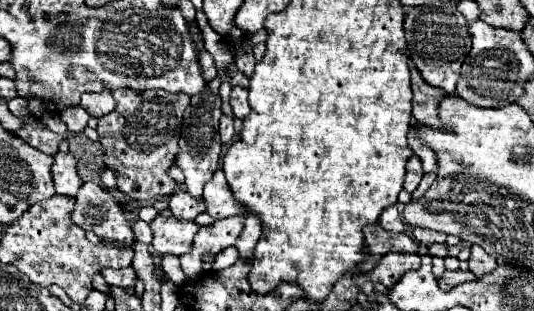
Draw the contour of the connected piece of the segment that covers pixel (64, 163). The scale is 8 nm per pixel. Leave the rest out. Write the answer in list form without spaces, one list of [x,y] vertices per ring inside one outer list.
[[[71,152],[55,154],[53,166],[51,166],[51,176],[55,182],[55,190],[65,196],[75,196],[83,184],[77,174],[77,160]]]

